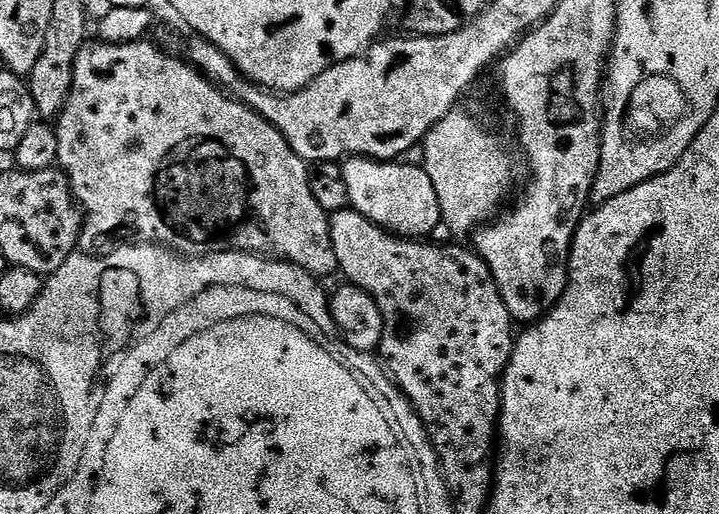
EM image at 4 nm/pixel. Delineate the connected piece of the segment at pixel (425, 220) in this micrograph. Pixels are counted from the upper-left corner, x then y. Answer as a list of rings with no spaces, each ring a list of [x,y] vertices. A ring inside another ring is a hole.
[[[353,156],[343,161],[346,186],[350,190],[350,205],[367,220],[381,226],[394,227],[401,238],[428,238],[436,227],[441,227],[442,217],[434,182],[430,182],[423,167],[408,162],[381,162],[366,156]]]

